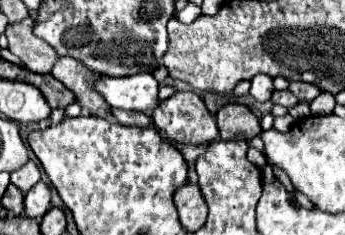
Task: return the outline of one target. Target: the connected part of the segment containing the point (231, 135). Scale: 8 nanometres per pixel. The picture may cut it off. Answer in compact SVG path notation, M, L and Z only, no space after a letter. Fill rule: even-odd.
M230 102L216 112L216 122L222 140L250 140L260 134L260 120L240 102Z

